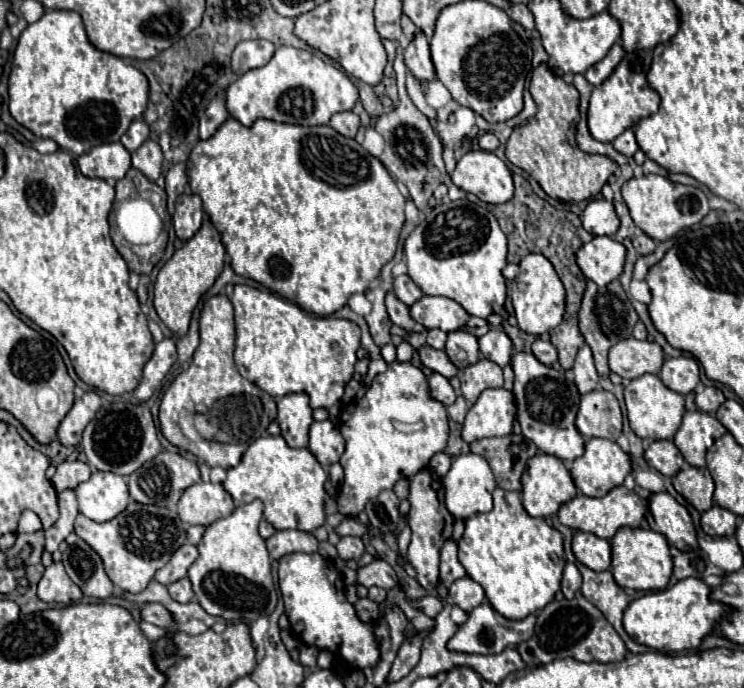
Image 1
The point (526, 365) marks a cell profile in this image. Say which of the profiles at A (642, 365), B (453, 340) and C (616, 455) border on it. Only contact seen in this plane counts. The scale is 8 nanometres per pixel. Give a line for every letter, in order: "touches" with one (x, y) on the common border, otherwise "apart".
A: apart
B: apart
C: touches (579, 455)

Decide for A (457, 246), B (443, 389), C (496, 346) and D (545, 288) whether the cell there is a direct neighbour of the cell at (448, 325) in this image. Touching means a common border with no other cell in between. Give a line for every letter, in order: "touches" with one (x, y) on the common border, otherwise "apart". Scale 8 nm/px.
A: touches (450, 299)
B: apart
C: apart
D: apart

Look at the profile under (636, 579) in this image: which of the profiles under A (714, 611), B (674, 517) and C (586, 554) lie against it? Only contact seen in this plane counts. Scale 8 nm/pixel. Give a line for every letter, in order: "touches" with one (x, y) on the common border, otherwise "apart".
A: touches (654, 590)
B: touches (664, 536)
C: touches (610, 554)

